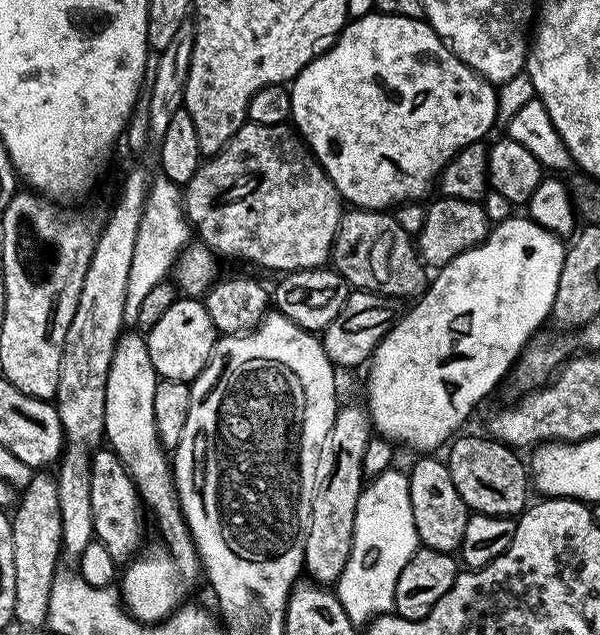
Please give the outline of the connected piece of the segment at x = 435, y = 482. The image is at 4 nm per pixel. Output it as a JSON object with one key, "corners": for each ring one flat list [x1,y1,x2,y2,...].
{"corners":[[419,456,415,467,409,470,409,500,413,504,413,524,417,528,420,543,437,552,450,554,458,551,461,536,465,536,465,524,469,511,465,500,457,492,453,484,453,476,449,476,446,461,435,459,435,456]]}

